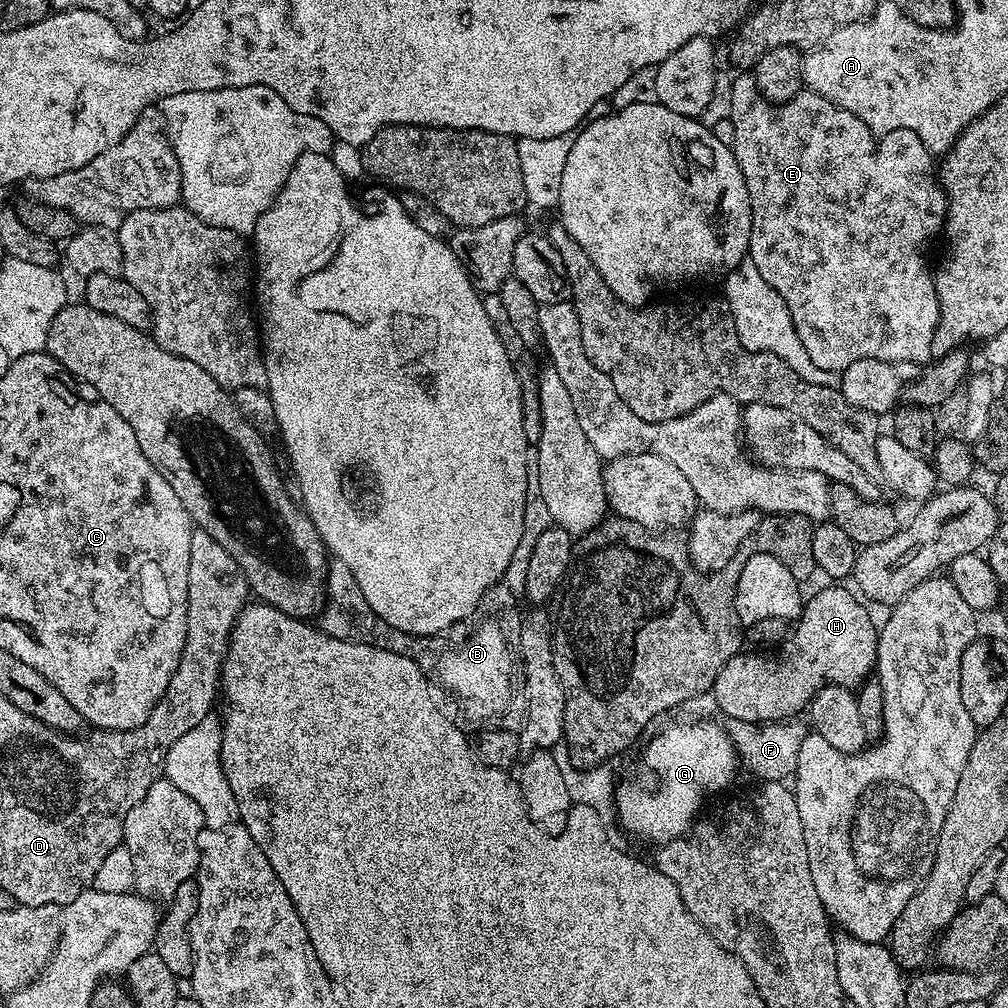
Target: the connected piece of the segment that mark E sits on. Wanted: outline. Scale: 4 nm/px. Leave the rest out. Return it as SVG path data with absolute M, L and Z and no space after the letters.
M744 70L736 75L740 76L732 80L728 104L732 107L730 117L734 124L734 144L731 149L746 178L746 190L752 203L752 229L747 259L752 260L754 266L758 266L762 278L766 278L766 282L770 282L770 286L774 286L774 290L778 290L778 294L786 302L790 318L794 322L794 330L798 330L798 338L802 338L802 346L806 346L806 354L810 354L814 366L822 366L822 370L830 370L837 374L844 372L846 366L850 366L850 362L858 362L858 358L927 365L933 359L932 343L936 340L936 328L941 327L941 322L936 277L933 269L928 269L928 256L924 251L935 236L941 235L944 220L948 217L948 195L940 185L933 153L929 152L922 138L914 134L914 130L899 128L878 138L866 126L866 122L862 122L862 118L822 98L822 94L805 90L790 98L790 102L771 104L758 90L756 77L751 71Z

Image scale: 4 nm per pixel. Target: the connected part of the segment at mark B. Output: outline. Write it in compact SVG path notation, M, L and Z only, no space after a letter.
M333 559L328 565L324 608L318 617L318 627L321 632L339 640L353 640L355 644L369 644L394 654L402 654L413 660L433 685L441 684L457 692L466 703L484 712L504 712L512 700L512 675L518 672L522 624L520 614L513 605L516 598L507 587L497 585L495 594L500 608L486 617L482 624L461 622L436 636L415 636L395 631L382 623L378 614L370 610L370 602L366 602L362 586L358 586L354 574L350 574L350 566Z

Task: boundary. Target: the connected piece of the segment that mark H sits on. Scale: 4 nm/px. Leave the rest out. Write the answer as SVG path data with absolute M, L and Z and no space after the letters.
M828 586L821 592L807 597L803 612L795 621L790 634L784 637L775 650L741 650L722 670L718 670L718 678L711 690L711 697L716 707L729 720L770 724L787 722L800 711L807 709L813 696L825 688L827 684L837 684L843 688L857 689L873 673L876 667L876 651L878 650L878 624L868 617L869 605L851 587Z

